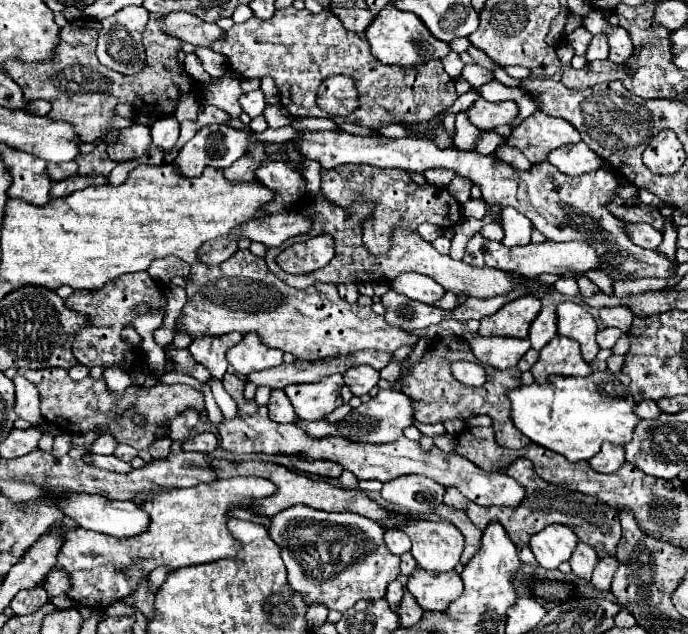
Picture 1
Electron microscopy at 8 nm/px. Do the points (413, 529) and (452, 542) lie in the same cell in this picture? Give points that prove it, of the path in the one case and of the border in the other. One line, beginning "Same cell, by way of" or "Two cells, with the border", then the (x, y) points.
Same cell, by way of (440, 529)

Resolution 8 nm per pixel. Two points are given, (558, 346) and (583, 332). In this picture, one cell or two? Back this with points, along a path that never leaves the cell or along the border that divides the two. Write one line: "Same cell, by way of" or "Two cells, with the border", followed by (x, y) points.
Two cells, with the border (558, 334), (565, 337), (570, 337), (571, 339), (578, 341), (583, 359), (589, 364)

